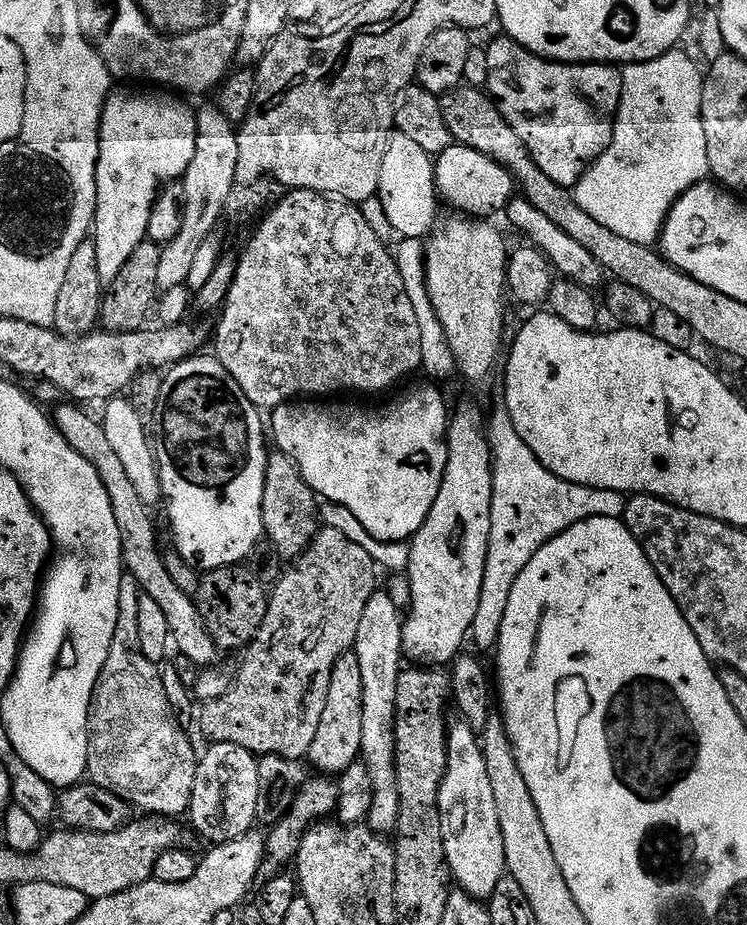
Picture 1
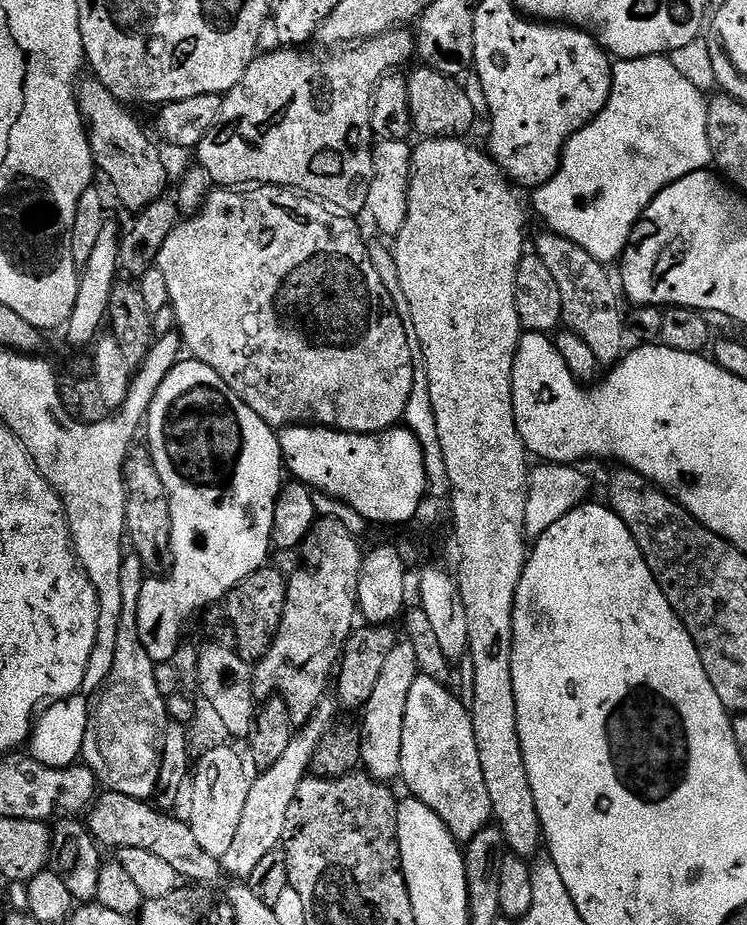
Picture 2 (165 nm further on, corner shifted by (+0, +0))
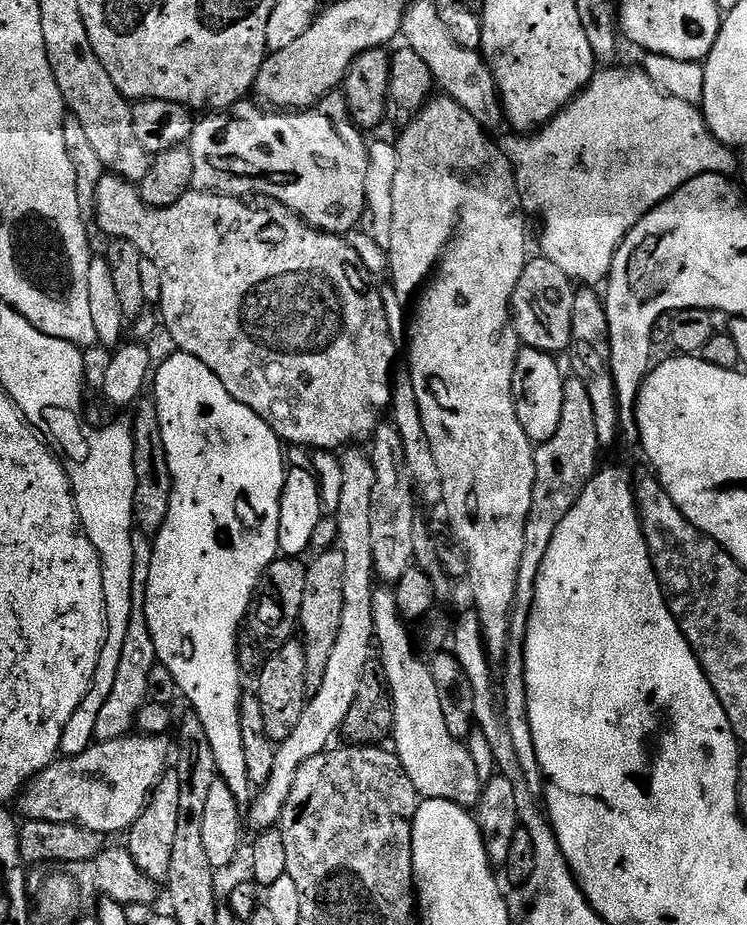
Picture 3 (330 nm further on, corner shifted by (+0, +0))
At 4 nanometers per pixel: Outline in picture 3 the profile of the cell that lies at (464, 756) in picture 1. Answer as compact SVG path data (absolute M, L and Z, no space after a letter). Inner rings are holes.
M388 586L377 587L372 593L372 601L378 664L382 669L384 683L388 685L388 693L392 695L391 739L396 740L396 757L402 762L410 782L414 782L417 797L445 800L471 809L480 800L482 781L478 766L474 766L467 743L450 733L446 726L434 677L429 665L424 660L420 661L412 645L409 625L398 610L396 593Z

